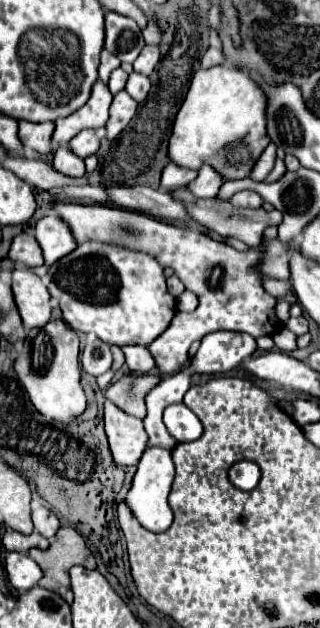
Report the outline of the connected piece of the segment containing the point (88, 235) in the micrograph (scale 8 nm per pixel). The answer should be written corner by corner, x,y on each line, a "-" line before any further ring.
51,199
51,215
61,217
69,225
77,245
85,241
105,241
107,245
123,245
125,249
149,253
161,267
171,267
183,281
185,289
199,297
199,307
193,313
177,311
165,333
149,345
149,351
157,361
157,369
163,375
179,371
187,363
189,345
193,341
201,341
211,331
245,331
259,337
265,333
273,335
281,329
279,319
275,317
275,297
265,293
261,287
261,275
289,279
289,259
299,251
297,241
281,243
277,239
263,237
259,247
241,252
195,229
167,225
153,217
145,217
145,213
133,213
129,209
109,205
81,205

